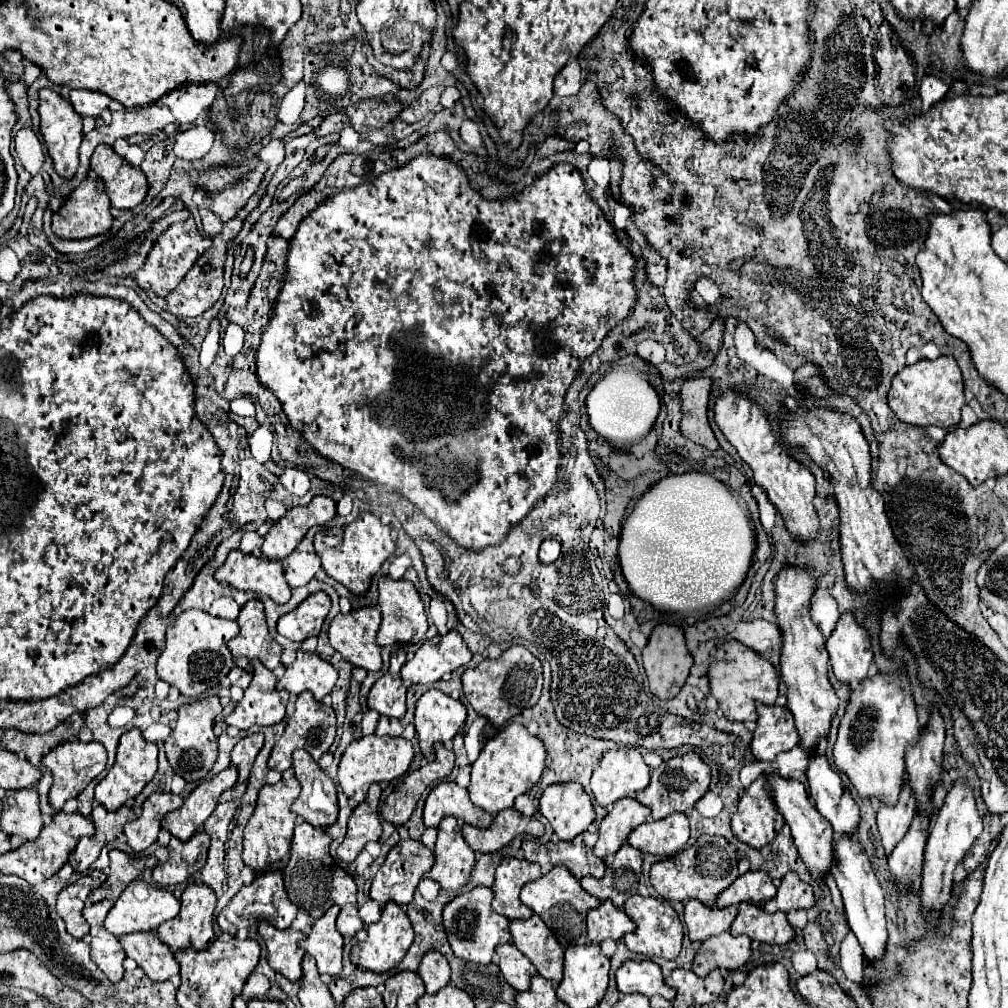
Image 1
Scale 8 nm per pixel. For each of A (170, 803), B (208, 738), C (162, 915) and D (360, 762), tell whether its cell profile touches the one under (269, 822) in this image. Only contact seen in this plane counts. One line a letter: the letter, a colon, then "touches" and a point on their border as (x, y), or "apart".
A: apart
B: apart
C: apart
D: apart

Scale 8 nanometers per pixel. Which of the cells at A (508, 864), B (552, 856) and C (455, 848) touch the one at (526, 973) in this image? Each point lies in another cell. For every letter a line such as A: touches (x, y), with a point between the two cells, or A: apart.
A: apart
B: apart
C: apart

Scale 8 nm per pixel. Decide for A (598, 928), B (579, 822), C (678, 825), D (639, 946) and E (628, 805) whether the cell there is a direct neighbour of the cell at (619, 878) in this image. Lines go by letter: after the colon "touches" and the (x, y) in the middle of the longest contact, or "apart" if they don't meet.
A: touches (612, 902)
B: apart
C: touches (634, 847)
D: touches (627, 898)
E: touches (618, 850)

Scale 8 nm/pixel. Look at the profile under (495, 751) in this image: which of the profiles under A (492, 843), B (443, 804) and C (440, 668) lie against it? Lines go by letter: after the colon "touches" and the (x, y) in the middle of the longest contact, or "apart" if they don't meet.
A: touches (503, 810)
B: touches (478, 806)
C: apart

